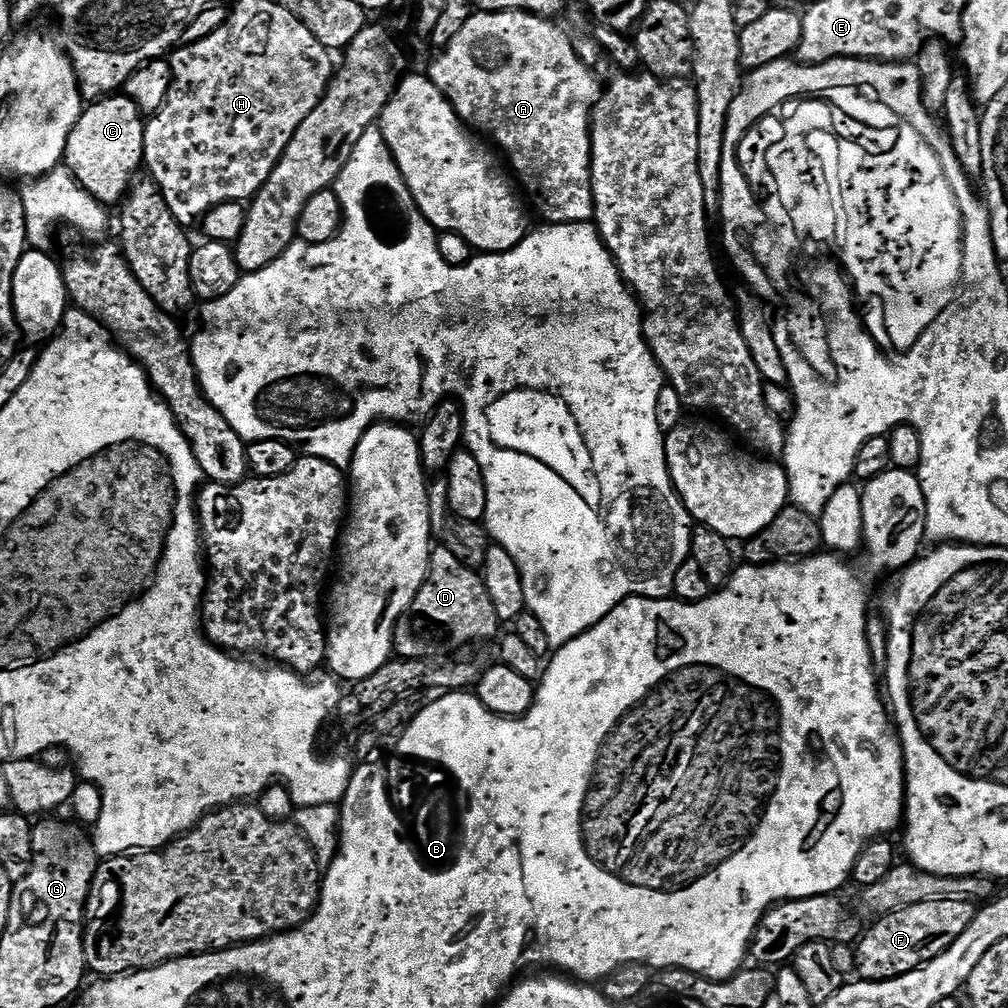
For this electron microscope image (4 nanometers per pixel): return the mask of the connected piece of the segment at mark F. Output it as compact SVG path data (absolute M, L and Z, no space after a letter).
M931 900L930 902L918 902L918 906L906 906L906 910L898 910L889 916L879 917L872 929L861 935L856 948L856 968L861 980L893 980L910 970L914 970L920 964L930 962L930 958L938 958L942 950L946 950L958 938L962 938L962 930L970 926L976 917L977 905L970 900Z

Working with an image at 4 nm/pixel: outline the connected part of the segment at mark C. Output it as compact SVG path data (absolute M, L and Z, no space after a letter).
M108 94L89 103L66 142L63 163L73 178L100 204L119 205L144 162L144 126L140 107L127 94Z

